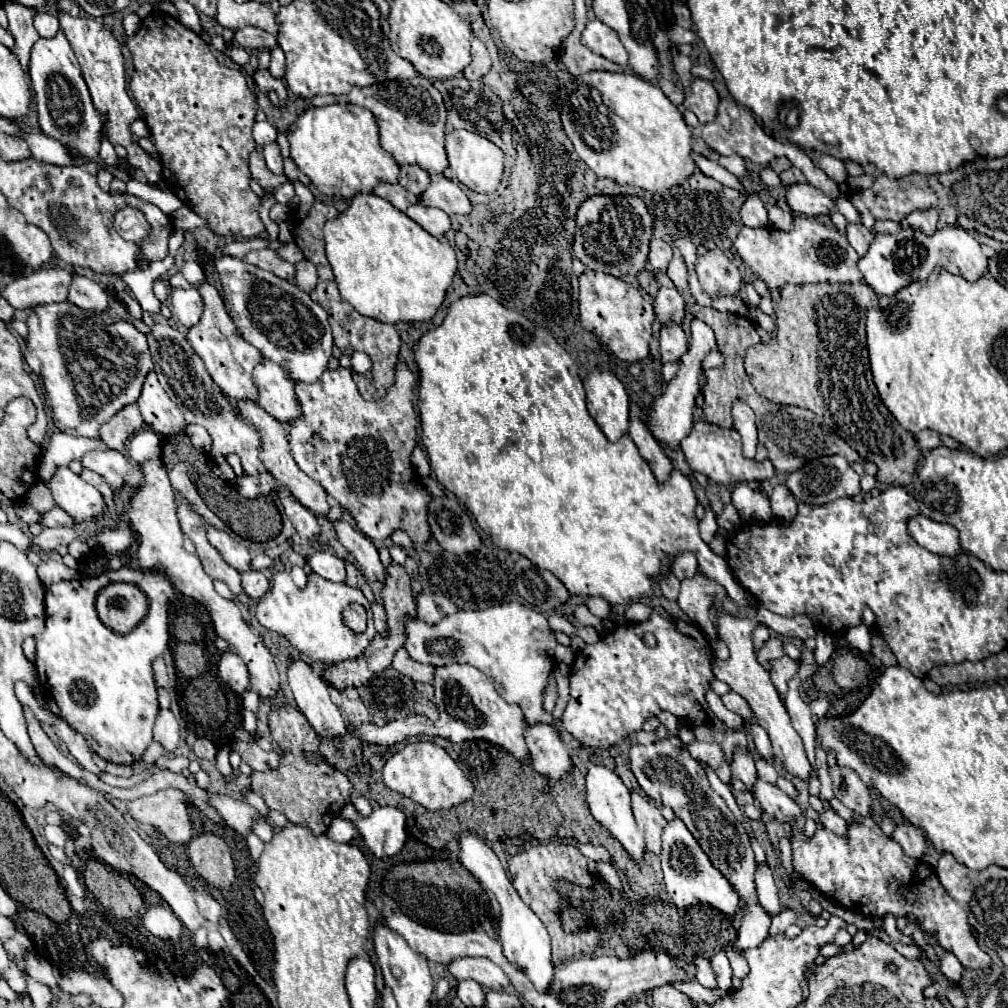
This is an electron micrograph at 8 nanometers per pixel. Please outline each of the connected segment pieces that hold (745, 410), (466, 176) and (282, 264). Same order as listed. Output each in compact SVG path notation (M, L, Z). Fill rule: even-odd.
M735 401L735 405L733 405L733 417L735 417L735 427L737 427L737 431L739 431L741 439L743 439L743 455L747 459L753 459L755 453L757 453L755 413L743 401Z
M455 129L447 135L445 147L449 155L449 167L457 175L459 183L463 183L467 189L475 193L493 193L499 187L503 173L503 151L495 143L481 137L479 133Z
M267 247L267 249L259 249L259 251L249 251L247 263L253 263L265 271L271 271L273 275L277 275L285 281L295 279L295 265L285 261L283 257L279 257L279 253L275 249Z

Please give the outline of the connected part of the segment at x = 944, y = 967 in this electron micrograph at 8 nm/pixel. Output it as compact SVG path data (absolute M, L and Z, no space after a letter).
M945 953L941 957L941 971L949 981L959 983L961 981L961 973L963 973L963 965L959 963L959 959L953 953Z

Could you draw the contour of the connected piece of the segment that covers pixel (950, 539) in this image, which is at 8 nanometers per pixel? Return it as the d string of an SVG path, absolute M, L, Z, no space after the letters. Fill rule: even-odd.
M919 515L909 521L909 533L921 547L935 555L957 557L959 553L963 553L963 547L959 543L959 531L949 523L937 523L929 517Z

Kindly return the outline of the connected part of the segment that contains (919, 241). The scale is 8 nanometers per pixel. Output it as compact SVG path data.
M941 225L933 235L925 235L919 229L913 235L903 235L903 229L895 235L877 233L869 245L869 251L859 259L863 279L877 295L895 295L909 283L927 279L937 265L967 281L975 281L987 273L987 257L981 253L979 243L959 225Z

